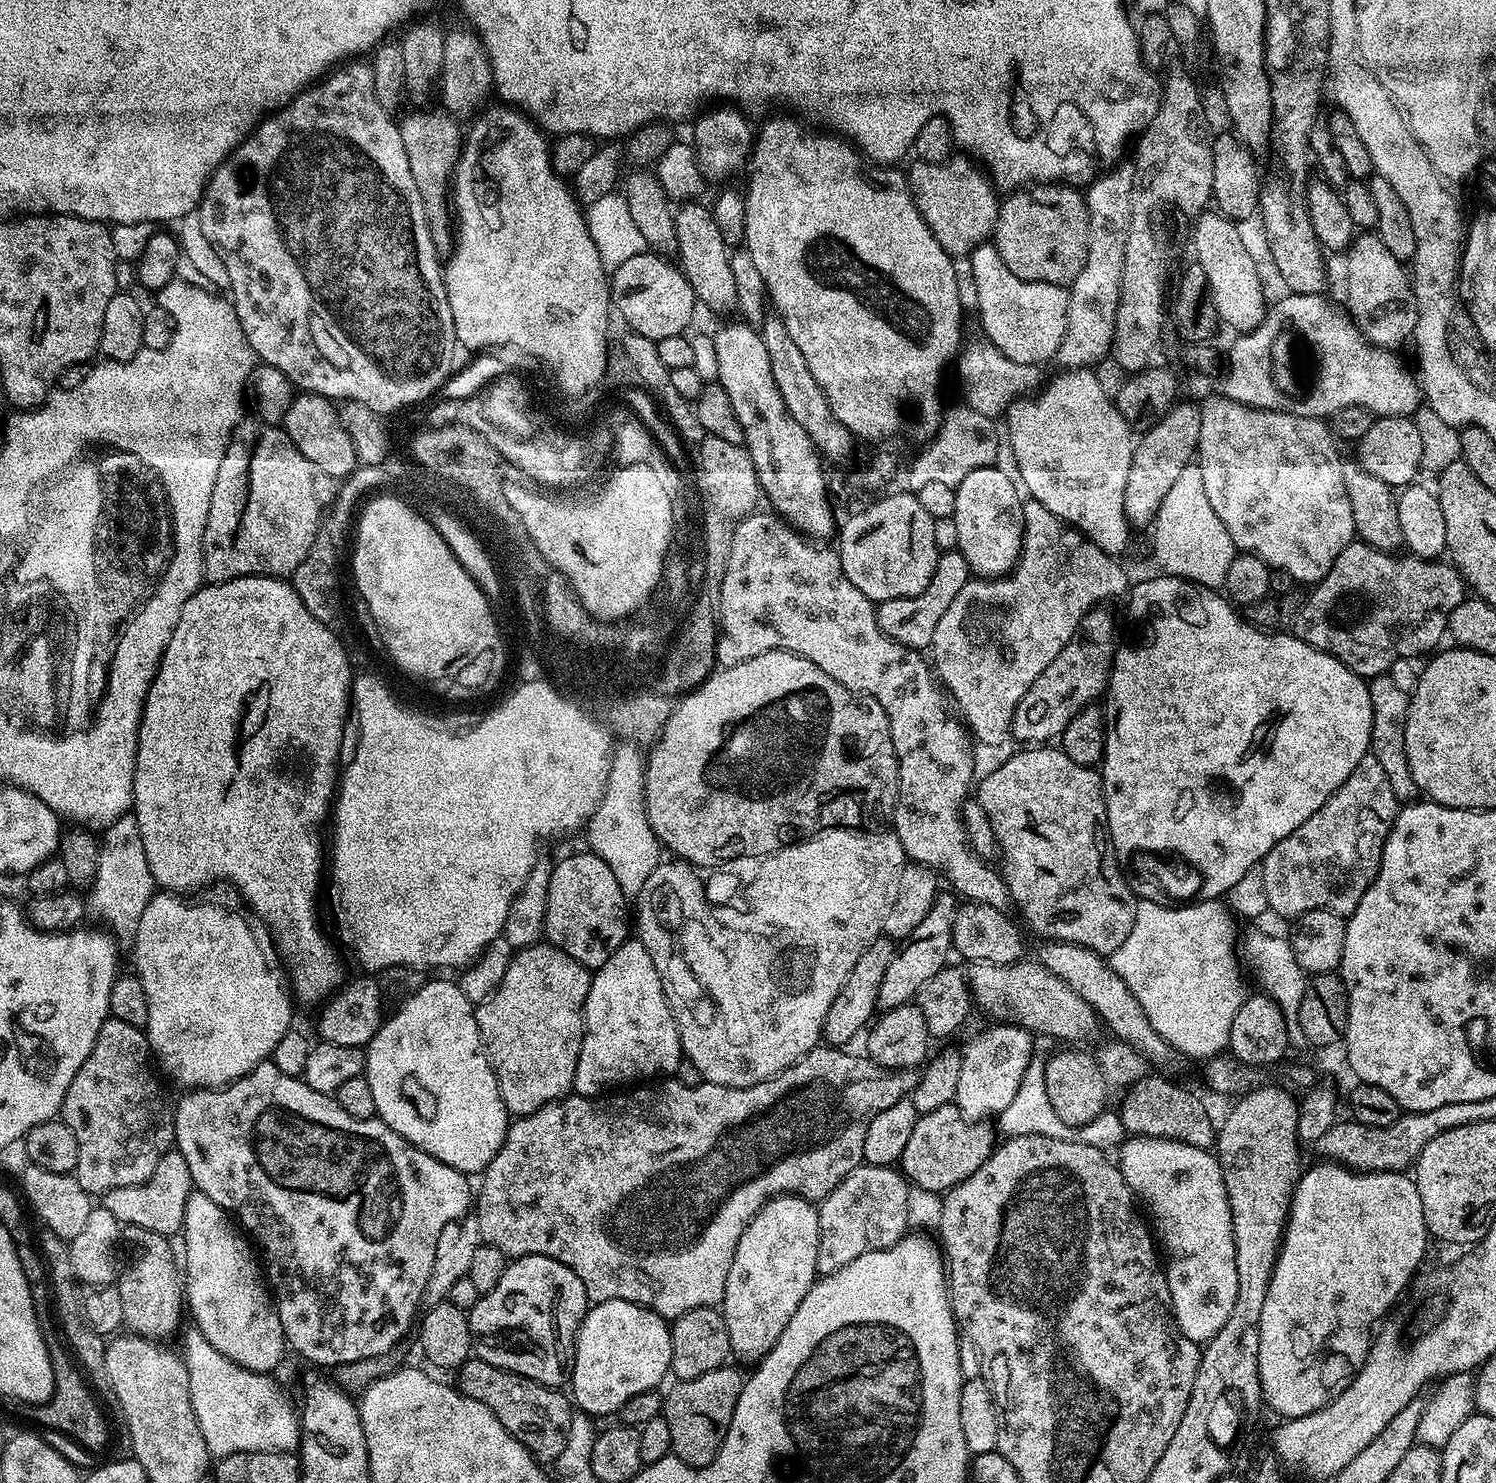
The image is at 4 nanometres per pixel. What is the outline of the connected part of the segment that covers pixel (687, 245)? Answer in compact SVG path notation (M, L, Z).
M684 202L675 209L676 252L678 267L694 290L697 301L712 312L728 312L737 307L734 288L734 275L731 270L730 245L722 238L718 222L714 222L711 207L704 202Z

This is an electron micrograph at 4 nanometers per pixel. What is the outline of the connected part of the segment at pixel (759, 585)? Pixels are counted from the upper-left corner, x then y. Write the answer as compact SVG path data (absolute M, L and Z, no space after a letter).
M763 510L757 511L751 516L745 516L743 520L735 525L733 542L731 543L731 559L726 564L725 578L721 580L721 584L718 587L718 593L720 593L720 600L718 599L718 623L722 631L719 633L719 640L716 644L716 664L720 668L732 668L735 664L746 662L750 658L758 658L758 654L766 654L767 652L795 652L796 655L814 662L814 666L826 670L826 674L830 674L830 678L834 678L839 684L851 690L851 692L874 698L878 702L878 706L882 706L882 710L886 710L888 715L890 734L894 742L894 754L898 762L900 785L896 795L896 809L890 818L890 824L896 833L896 837L902 842L902 850L905 857L913 864L923 864L925 868L935 870L943 879L945 876L952 883L953 889L951 888L951 891L957 897L963 898L965 896L963 898L965 901L974 904L985 904L986 906L994 906L1001 910L1007 909L1012 904L1012 895L1008 892L1003 875L997 869L995 872L991 868L992 864L987 859L979 857L975 853L975 850L968 844L967 831L964 829L962 807L973 791L974 780L972 784L972 775L976 772L976 760L972 757L973 737L970 735L967 727L955 715L952 717L944 713L945 697L942 695L941 685L938 683L929 661L925 657L924 661L920 657L923 655L917 649L896 644L883 632L878 626L878 618L876 617L877 605L873 601L868 600L866 594L862 594L862 590L858 590L858 586L854 586L854 582L850 582L850 578L846 578L846 574L842 570L839 551L835 547L823 548L820 544L823 543L813 542L809 537L797 532L787 520L775 514L767 516Z

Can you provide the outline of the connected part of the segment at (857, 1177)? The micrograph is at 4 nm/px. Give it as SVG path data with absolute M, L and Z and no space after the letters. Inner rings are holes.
M861 1164L855 1168L835 1190L818 1204L818 1242L817 1273L826 1277L832 1272L842 1270L854 1258L862 1258L862 1254L892 1248L909 1231L908 1223L908 1189L909 1181L895 1167L882 1164Z

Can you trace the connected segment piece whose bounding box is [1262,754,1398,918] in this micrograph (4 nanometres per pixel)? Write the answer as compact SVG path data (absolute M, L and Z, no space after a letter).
M1366 755L1358 766L1338 786L1338 790L1317 810L1294 830L1282 842L1278 842L1264 856L1262 865L1265 874L1266 902L1273 913L1280 916L1295 918L1306 914L1310 910L1322 910L1333 912L1342 917L1349 917L1352 911L1362 902L1362 894L1374 881L1380 869L1380 859L1386 838L1392 829L1392 823L1396 821L1398 801L1394 790L1390 790L1390 781L1386 778L1378 758Z

